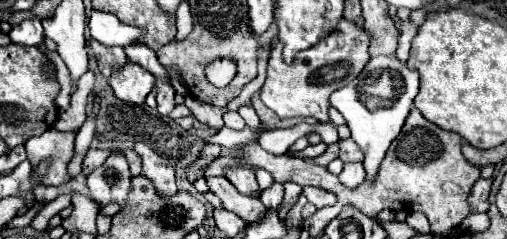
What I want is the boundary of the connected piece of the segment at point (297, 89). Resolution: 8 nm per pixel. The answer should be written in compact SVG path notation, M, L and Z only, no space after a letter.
M342 20L338 24L338 30L332 32L326 40L320 40L316 46L298 52L294 64L286 64L282 60L282 46L276 44L268 60L268 78L260 90L262 104L268 106L280 118L310 116L316 118L318 122L328 122L330 94L342 88L344 84L352 82L362 72L362 68L370 60L368 44L370 44L368 32L348 20Z

